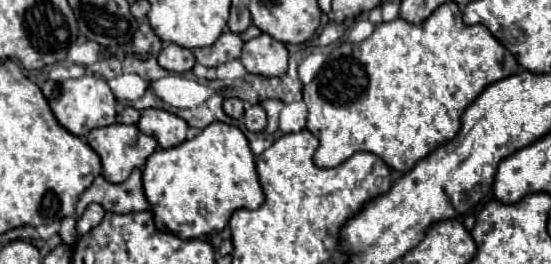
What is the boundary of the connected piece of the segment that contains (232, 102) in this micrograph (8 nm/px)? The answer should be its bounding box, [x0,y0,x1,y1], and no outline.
[224,97,244,119]

